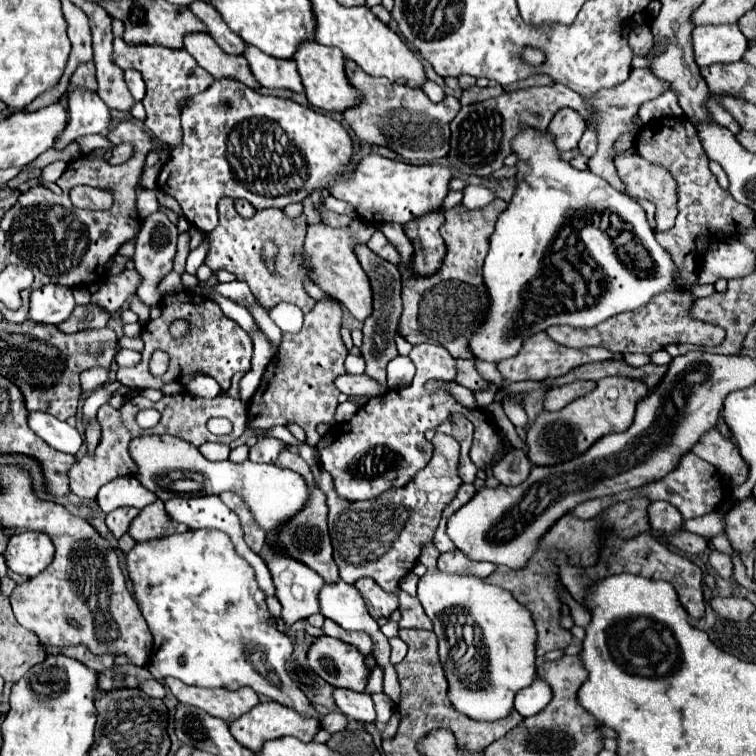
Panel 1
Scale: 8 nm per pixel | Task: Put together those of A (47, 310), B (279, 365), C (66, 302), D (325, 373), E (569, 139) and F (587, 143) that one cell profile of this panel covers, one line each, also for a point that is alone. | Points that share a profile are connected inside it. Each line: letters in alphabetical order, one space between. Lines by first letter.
A C
B D
E
F

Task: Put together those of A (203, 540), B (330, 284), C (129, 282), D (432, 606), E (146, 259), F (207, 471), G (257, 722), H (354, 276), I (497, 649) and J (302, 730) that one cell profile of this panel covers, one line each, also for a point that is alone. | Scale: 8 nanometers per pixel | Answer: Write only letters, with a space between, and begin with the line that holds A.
A
B H
C
D I
E
F
G J

